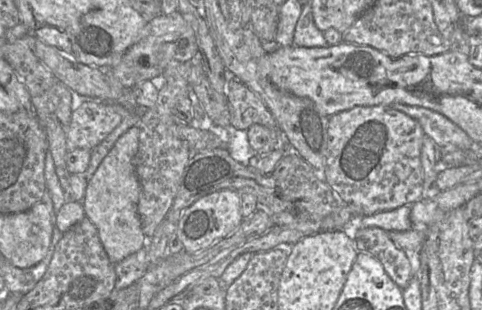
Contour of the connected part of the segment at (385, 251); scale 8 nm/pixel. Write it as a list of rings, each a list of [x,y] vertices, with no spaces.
[[[379,227],[355,229],[351,238],[358,252],[372,255],[383,265],[386,273],[404,289],[413,277],[413,269],[402,249],[390,239],[388,232]]]

